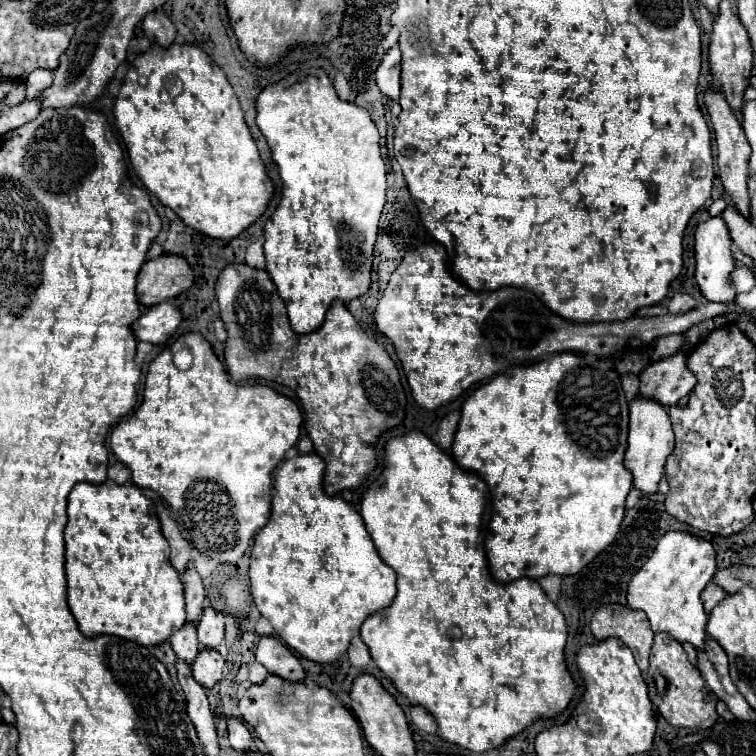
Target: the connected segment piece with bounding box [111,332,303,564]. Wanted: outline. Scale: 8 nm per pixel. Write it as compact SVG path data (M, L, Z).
M187 332L183 336L179 336L171 346L169 346L169 352L161 352L151 364L149 364L149 370L147 370L147 376L145 376L145 390L143 390L143 402L141 406L131 412L129 416L125 416L111 432L111 448L117 456L119 462L127 464L131 474L133 474L133 482L143 486L143 488L151 488L155 492L159 492L175 512L179 512L185 520L185 528L189 532L189 538L191 542L195 544L195 548L205 554L207 558L213 558L213 560L219 560L219 562L237 562L251 538L267 524L269 520L269 510L271 510L271 488L273 488L273 482L271 482L271 472L273 468L285 458L285 452L297 442L299 438L299 430L301 430L301 422L303 422L303 416L301 416L301 410L299 406L279 394L277 390L265 386L265 384L237 384L237 382L231 382L223 364L219 362L219 358L215 356L211 344L199 334L199 332Z

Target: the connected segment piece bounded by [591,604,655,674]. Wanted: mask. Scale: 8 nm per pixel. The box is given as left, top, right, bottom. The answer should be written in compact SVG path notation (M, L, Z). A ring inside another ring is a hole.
M605 604L593 614L591 632L597 640L605 640L609 636L621 638L631 648L641 672L647 672L655 632L651 630L645 612L631 610L629 606L621 604Z

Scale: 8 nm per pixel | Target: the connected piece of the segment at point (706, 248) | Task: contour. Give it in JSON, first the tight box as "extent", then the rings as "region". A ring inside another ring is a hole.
{"extent":[695,216,737,306],"region":[[[719,216],[709,218],[697,226],[697,230],[695,230],[695,262],[697,262],[695,278],[697,278],[697,284],[703,292],[703,296],[709,302],[731,306],[737,298],[737,292],[733,292],[733,286],[727,282],[729,282],[729,272],[733,272],[733,268],[735,268],[735,260],[731,254],[729,230]]]}

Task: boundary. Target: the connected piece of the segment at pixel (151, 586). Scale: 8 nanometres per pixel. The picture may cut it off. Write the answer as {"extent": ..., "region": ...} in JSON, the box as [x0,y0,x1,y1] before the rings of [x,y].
{"extent":[65,480,185,646],"region":[[[107,480],[103,484],[77,484],[67,500],[67,526],[65,526],[65,576],[67,576],[67,602],[69,608],[79,624],[79,630],[87,636],[97,636],[97,634],[113,634],[119,638],[127,638],[133,640],[141,646],[149,646],[149,644],[161,644],[163,640],[171,638],[171,634],[181,628],[185,624],[185,596],[183,596],[183,584],[175,572],[175,568],[169,562],[169,544],[161,532],[161,522],[157,518],[155,512],[155,504],[153,500],[145,498],[143,492],[133,484],[117,484],[113,480]]]}

